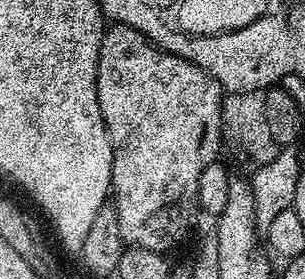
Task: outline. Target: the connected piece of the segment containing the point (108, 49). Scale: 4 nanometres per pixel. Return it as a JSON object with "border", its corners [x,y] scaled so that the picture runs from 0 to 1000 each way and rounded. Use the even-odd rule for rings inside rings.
{"border":[[[380,82],[361,86],[344,108],[331,165],[325,168],[325,226],[318,229],[318,337],[325,341],[325,398],[344,430],[344,452],[357,459],[357,495],[370,516],[370,595],[364,599],[364,731],[384,756],[384,824],[397,860],[413,882],[439,892],[479,892],[508,900],[531,914],[554,914],[564,892],[580,892],[620,849],[633,803],[652,781],[652,738],[646,728],[646,688],[652,685],[652,627],[698,577],[715,573],[728,556],[731,523],[728,444],[725,444],[725,366],[731,323],[718,294],[672,258],[659,240],[633,233],[607,208],[577,204],[561,190],[505,161],[443,97],[416,97]]]}

